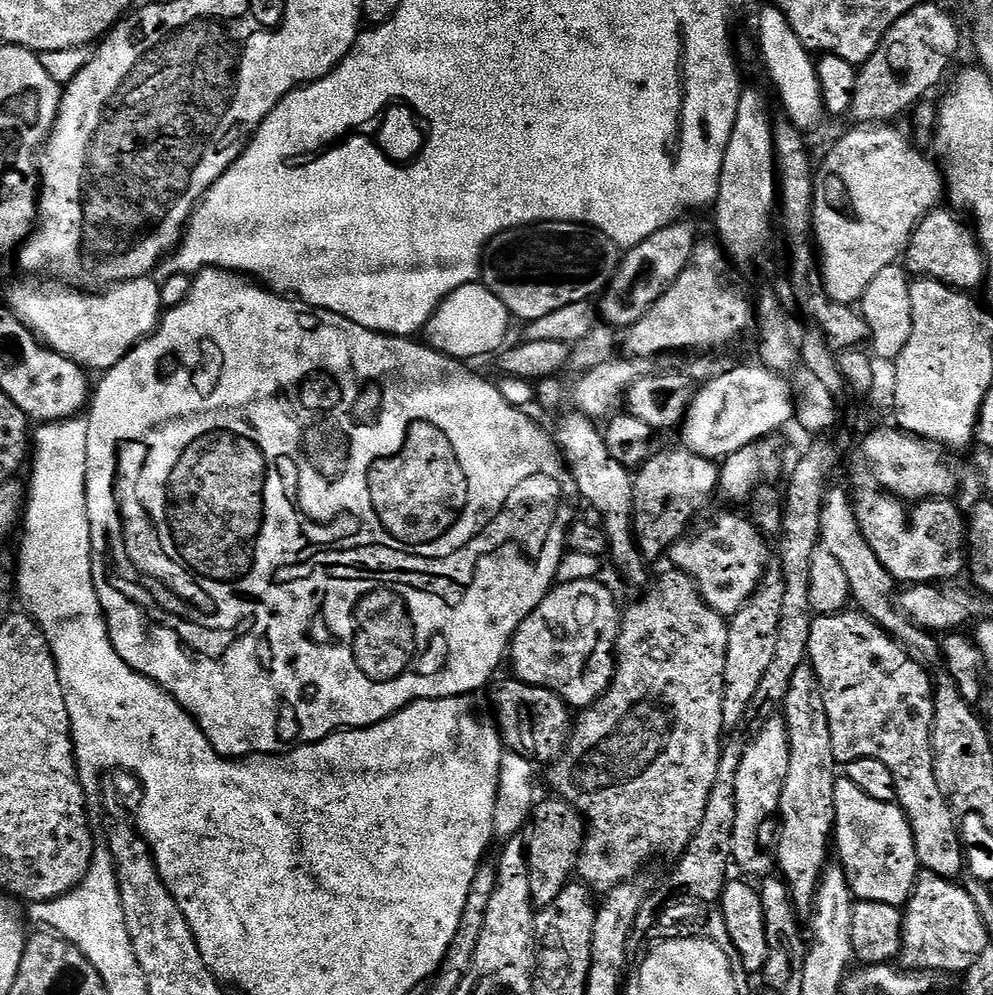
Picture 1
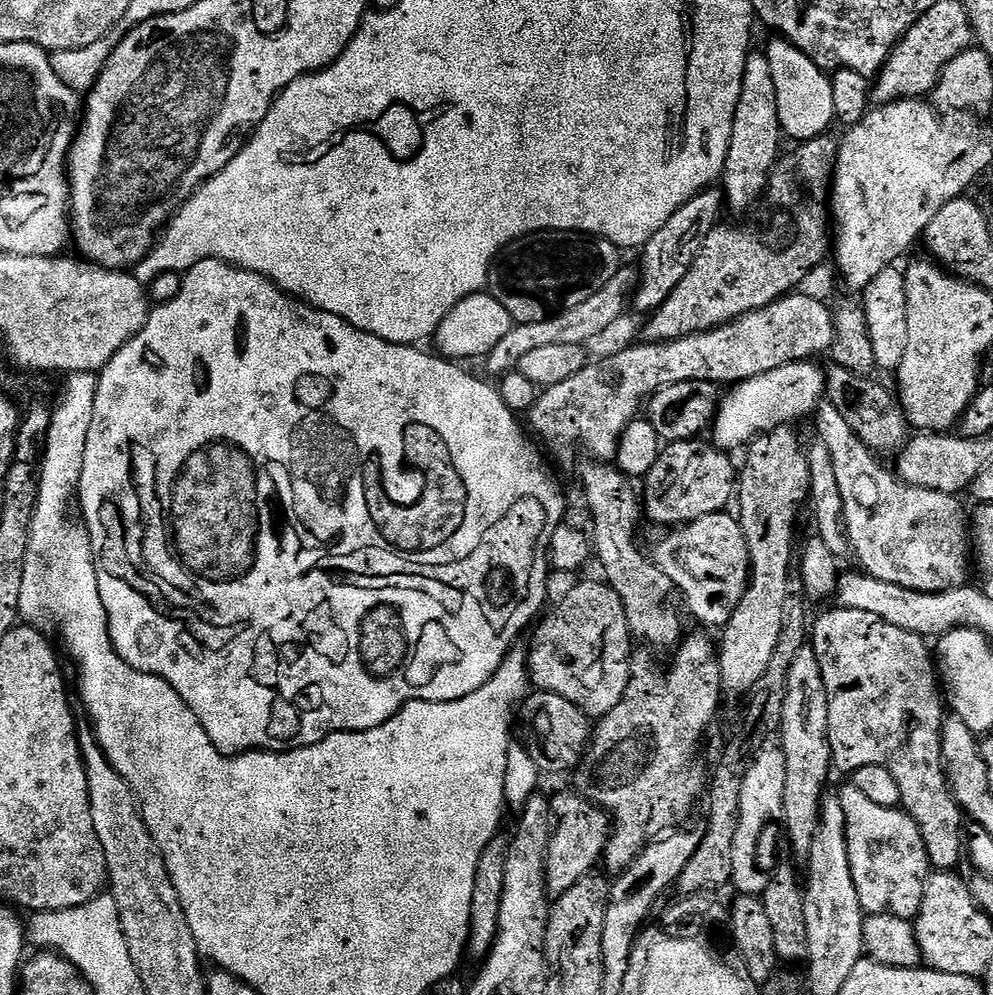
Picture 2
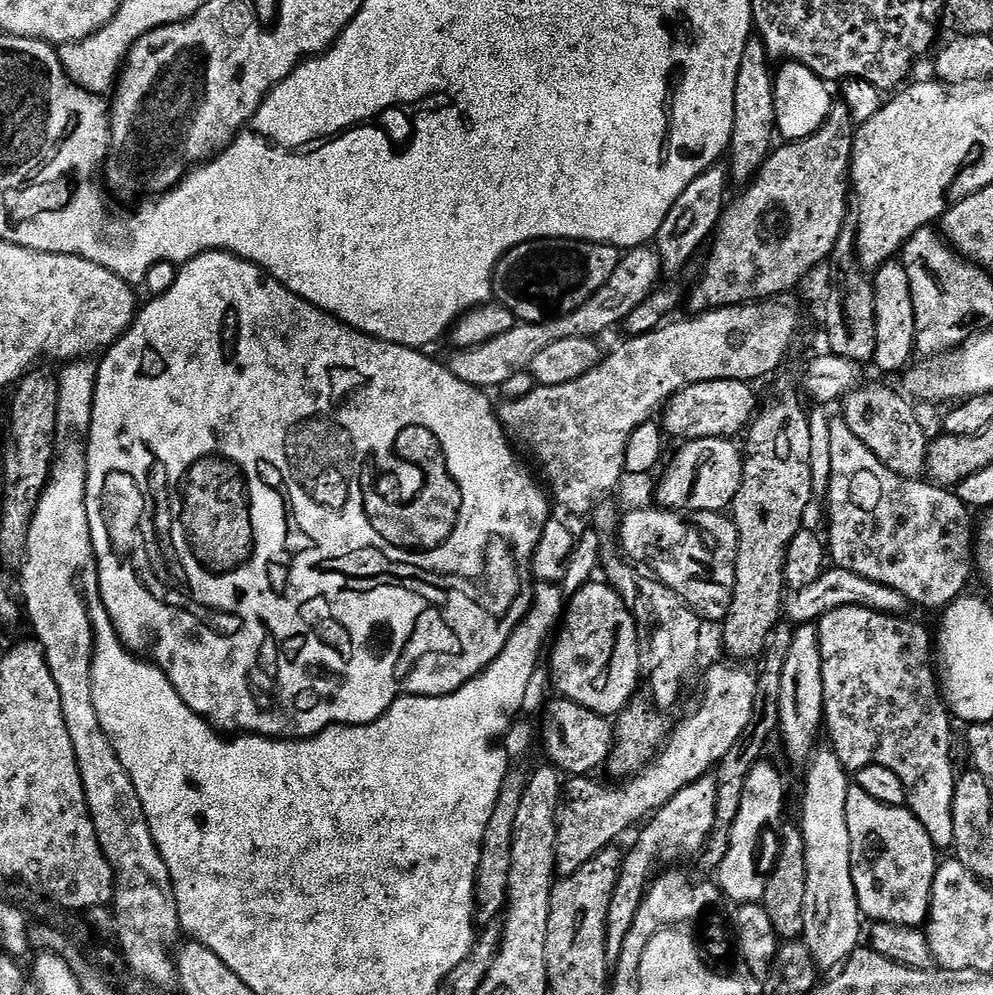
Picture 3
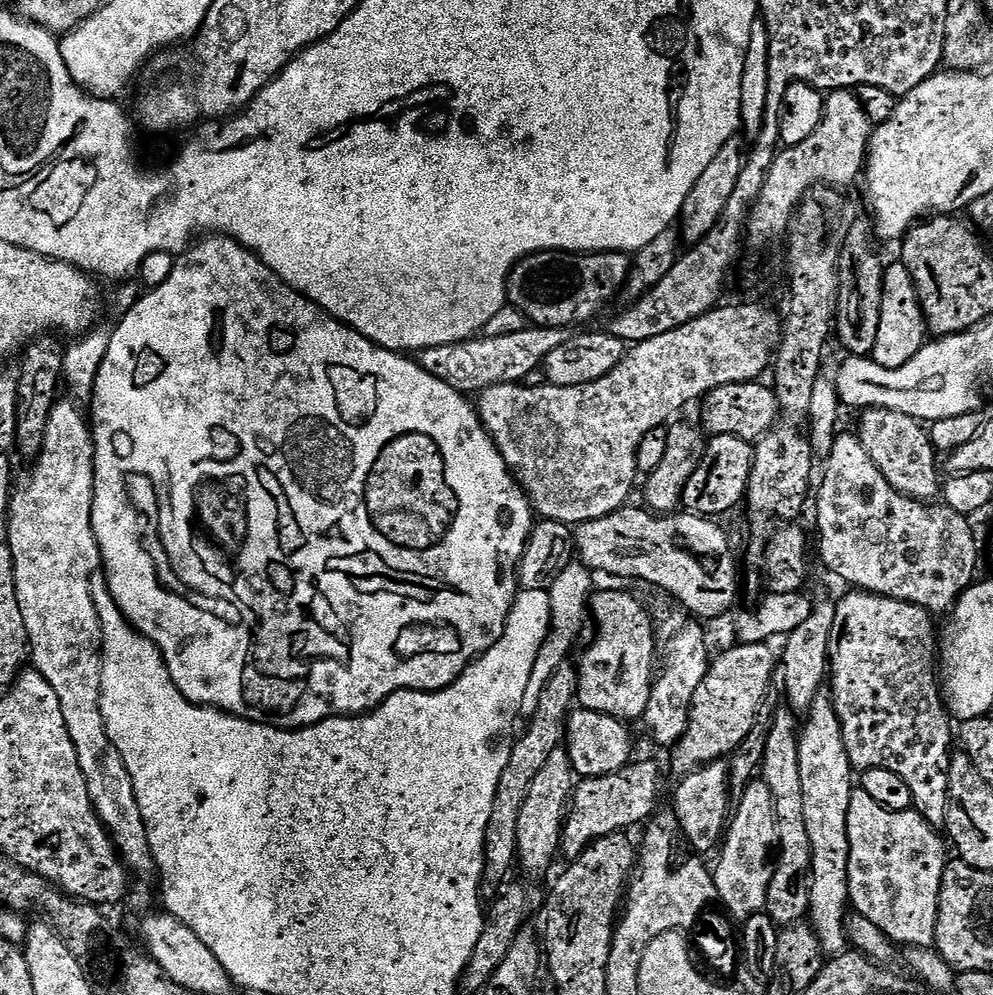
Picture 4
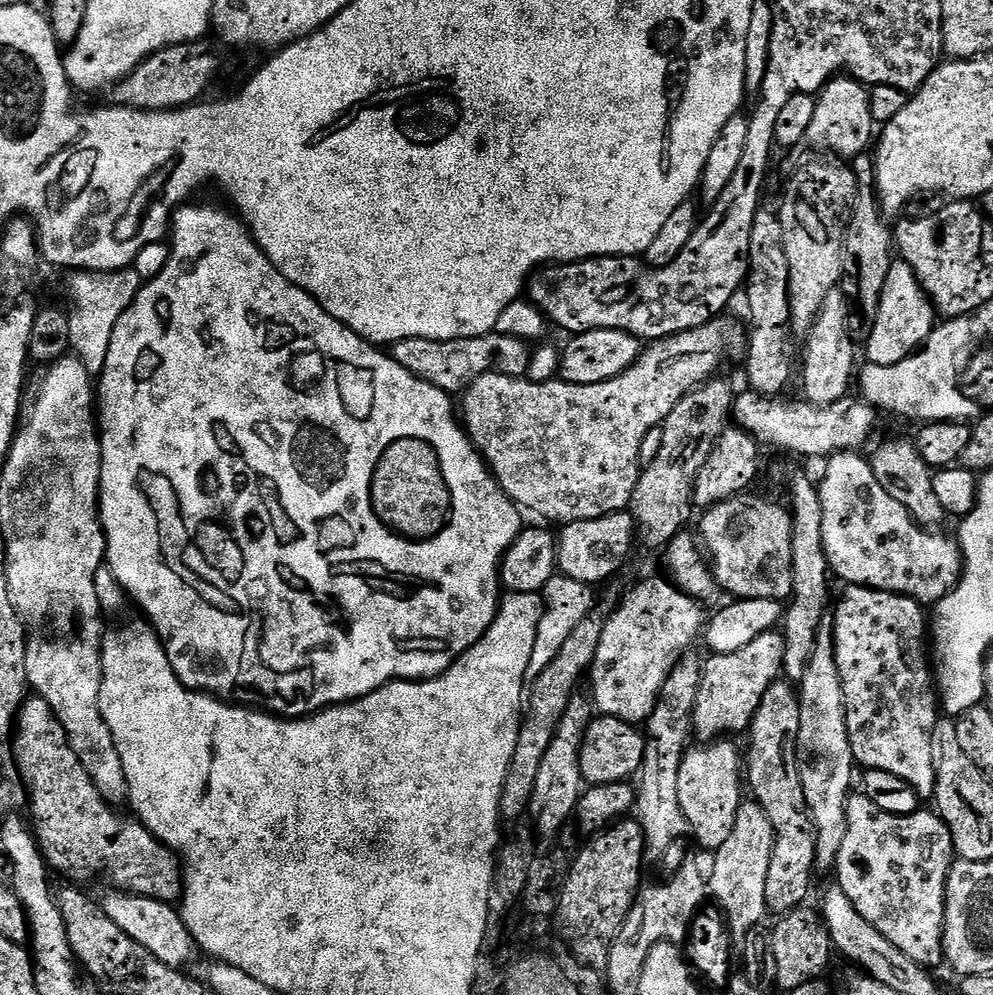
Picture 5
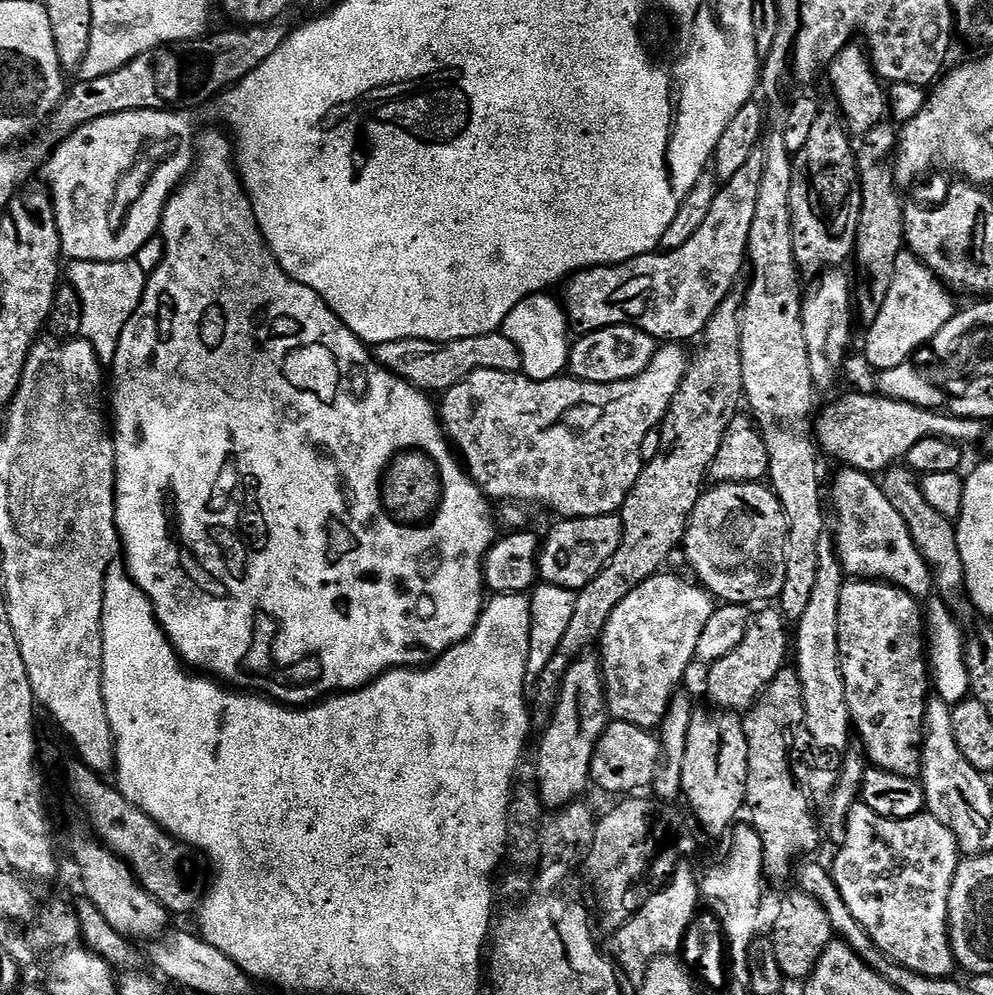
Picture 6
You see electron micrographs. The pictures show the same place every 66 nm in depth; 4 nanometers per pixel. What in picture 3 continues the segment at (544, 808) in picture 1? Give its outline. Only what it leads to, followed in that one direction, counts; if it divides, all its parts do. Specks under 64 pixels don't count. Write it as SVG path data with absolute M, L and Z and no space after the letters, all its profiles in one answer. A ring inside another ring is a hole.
M738 662L727 663L716 664L707 672L704 678L703 699L698 708L688 715L677 729L675 727L671 731L664 747L642 773L613 783L616 784L613 787L592 780L594 778L591 775L573 776L567 781L566 799L563 801L556 826L556 870L561 877L574 874L582 866L586 866L586 862L590 862L590 858L594 858L596 853L600 853L606 847L611 847L618 836L634 824L639 825L650 815L653 815L679 790L709 775L715 766L720 764L732 746L738 742L738 738L742 736L742 732L748 726L750 716L752 716L758 678L757 673L749 669L751 668L749 665Z

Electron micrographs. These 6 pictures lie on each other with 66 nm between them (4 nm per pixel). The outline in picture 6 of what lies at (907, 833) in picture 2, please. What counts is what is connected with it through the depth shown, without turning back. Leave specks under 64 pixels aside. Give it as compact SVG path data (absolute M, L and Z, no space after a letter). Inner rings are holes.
M858 802L850 810L839 848L836 861L830 864L830 875L846 906L850 906L850 914L870 934L877 948L888 959L923 976L951 977L957 963L948 939L948 903L950 886L962 859L952 831L930 814L895 820L879 816L870 806Z

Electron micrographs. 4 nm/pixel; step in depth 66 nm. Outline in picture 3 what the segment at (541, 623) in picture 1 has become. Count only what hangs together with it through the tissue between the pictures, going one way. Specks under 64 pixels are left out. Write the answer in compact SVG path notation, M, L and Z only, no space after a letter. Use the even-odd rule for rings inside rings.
M589 582L570 596L562 623L554 636L552 648L552 666L550 665L550 680L561 697L565 700L578 702L578 706L586 706L586 710L594 710L607 718L615 718L632 703L637 695L636 687L642 684L642 649L639 632L636 629L634 617L622 602L622 598L607 582Z

